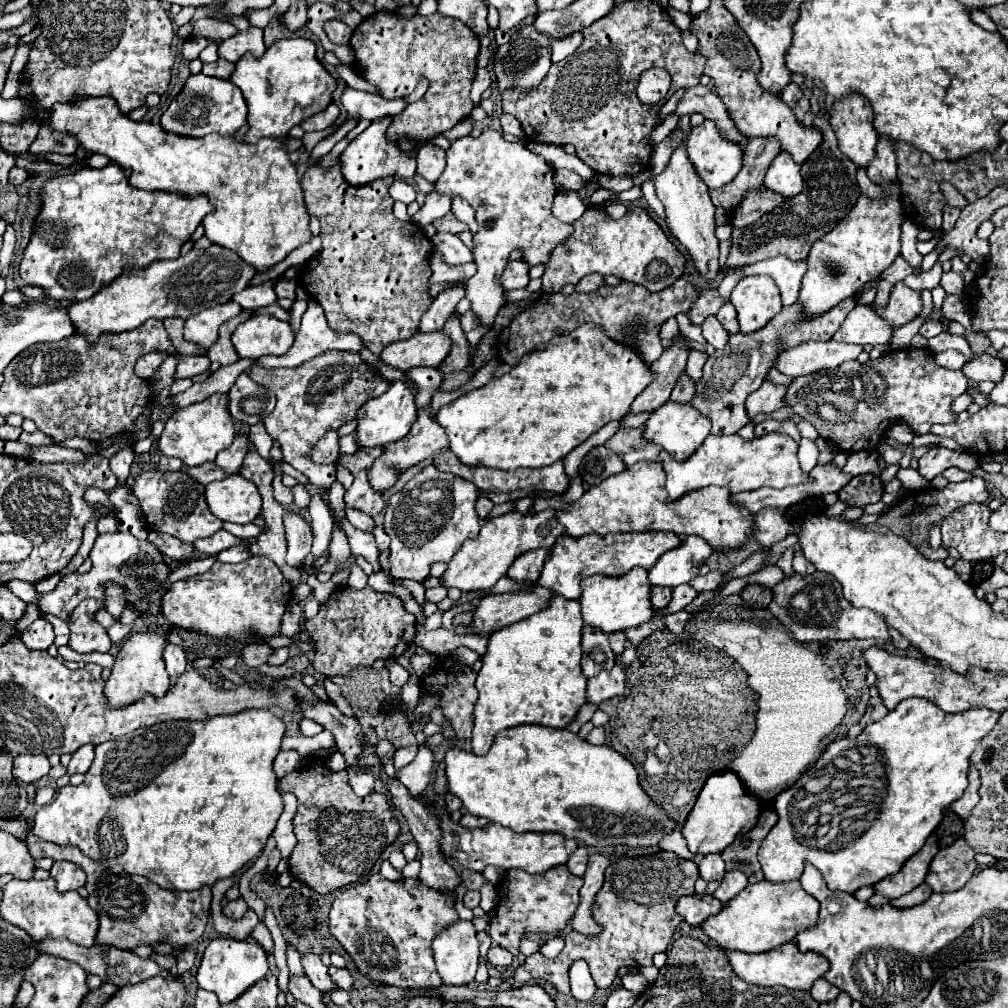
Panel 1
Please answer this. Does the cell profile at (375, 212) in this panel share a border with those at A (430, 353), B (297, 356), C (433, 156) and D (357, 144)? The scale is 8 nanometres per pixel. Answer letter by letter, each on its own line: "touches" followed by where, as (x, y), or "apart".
A: touches (397, 341)
B: touches (331, 327)
C: apart
D: touches (360, 186)

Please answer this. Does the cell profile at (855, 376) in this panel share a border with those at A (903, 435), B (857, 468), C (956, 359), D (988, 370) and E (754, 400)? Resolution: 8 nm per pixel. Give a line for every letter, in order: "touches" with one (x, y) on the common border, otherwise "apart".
A: touches (900, 421)
B: touches (864, 449)
C: touches (944, 366)
D: touches (965, 376)
E: touches (783, 397)

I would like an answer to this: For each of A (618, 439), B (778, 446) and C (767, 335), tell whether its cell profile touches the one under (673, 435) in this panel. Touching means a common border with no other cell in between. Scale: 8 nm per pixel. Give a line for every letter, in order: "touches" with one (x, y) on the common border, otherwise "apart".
A: touches (651, 442)
B: touches (689, 456)
C: touches (702, 414)

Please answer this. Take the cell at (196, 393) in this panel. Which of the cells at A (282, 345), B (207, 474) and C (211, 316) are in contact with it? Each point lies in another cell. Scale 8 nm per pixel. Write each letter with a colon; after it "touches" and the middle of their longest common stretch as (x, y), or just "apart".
A: touches (247, 358)
B: apart
C: apart

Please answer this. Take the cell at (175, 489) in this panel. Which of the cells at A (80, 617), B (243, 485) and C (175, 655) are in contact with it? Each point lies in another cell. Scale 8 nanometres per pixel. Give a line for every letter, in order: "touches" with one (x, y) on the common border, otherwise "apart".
A: apart
B: touches (209, 507)
C: apart

